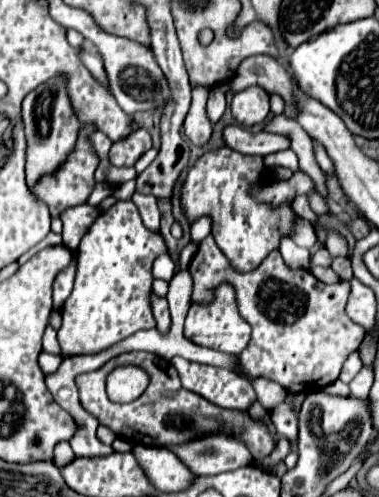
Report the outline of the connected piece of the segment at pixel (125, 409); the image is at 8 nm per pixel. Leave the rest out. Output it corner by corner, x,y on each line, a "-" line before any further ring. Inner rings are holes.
123,353
111,361
107,361
101,369
81,373
77,375
77,389
79,389
79,401
85,411
89,411
101,425
109,427
117,437
133,443
133,445
153,445
153,447
167,447
167,445
185,445
191,439
203,439
203,435
215,435
215,431
227,431
227,427
243,427
243,443
247,443
247,449
251,451
253,459
259,461
267,457
275,449
275,437
269,431
269,425
265,421
253,419
247,411
237,409
223,409
219,405
213,405
211,401
199,397
197,393
191,393
187,389
181,389
179,385
179,373
177,369
161,359
155,353
-
123,365
135,365
143,369
149,375
149,387
145,393
131,401
131,403
113,403
107,397
105,381
107,375
115,367

